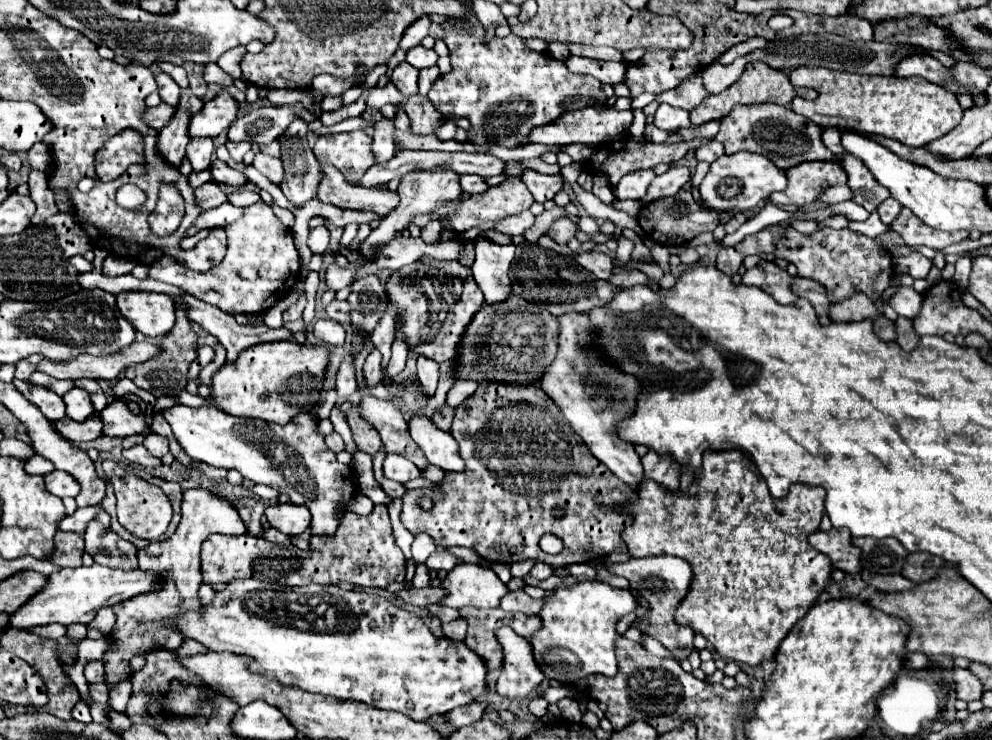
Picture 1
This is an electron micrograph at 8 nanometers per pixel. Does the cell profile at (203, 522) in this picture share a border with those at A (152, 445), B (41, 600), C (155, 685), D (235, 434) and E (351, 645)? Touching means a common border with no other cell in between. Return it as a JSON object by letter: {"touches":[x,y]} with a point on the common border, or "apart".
{"A":"apart","B":{"touches":[144,592]},"C":{"touches":[165,649]},"D":"apart","E":{"touches":[181,615]}}

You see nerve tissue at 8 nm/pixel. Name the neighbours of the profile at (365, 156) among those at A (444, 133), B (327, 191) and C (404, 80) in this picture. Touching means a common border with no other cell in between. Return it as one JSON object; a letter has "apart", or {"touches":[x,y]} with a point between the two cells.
{"A":"apart","B":{"touches":[341,172]},"C":"apart"}

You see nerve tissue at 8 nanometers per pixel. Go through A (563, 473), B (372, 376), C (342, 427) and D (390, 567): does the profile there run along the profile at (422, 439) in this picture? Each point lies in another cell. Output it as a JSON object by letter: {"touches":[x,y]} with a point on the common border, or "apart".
{"A":{"touches":[459,454]},"B":"apart","C":"apart","D":"apart"}

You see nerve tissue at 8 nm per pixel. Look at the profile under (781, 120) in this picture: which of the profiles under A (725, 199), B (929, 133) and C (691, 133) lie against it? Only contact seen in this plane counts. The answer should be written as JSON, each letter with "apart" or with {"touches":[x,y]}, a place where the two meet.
{"A":{"touches":[758,153]},"B":{"touches":[805,117]},"C":{"touches":[718,130]}}

